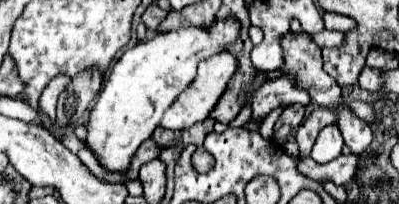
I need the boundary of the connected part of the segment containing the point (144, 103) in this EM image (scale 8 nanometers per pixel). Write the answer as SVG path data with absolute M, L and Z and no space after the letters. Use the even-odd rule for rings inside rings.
M229 17L223 21L215 21L207 29L187 27L179 31L157 33L153 39L137 43L133 49L125 51L109 71L107 81L87 121L85 147L97 155L101 167L109 173L125 175L139 145L153 135L161 121L161 115L195 79L199 61L207 59L209 55L221 53L227 43L233 43L237 39L237 35L239 23Z

